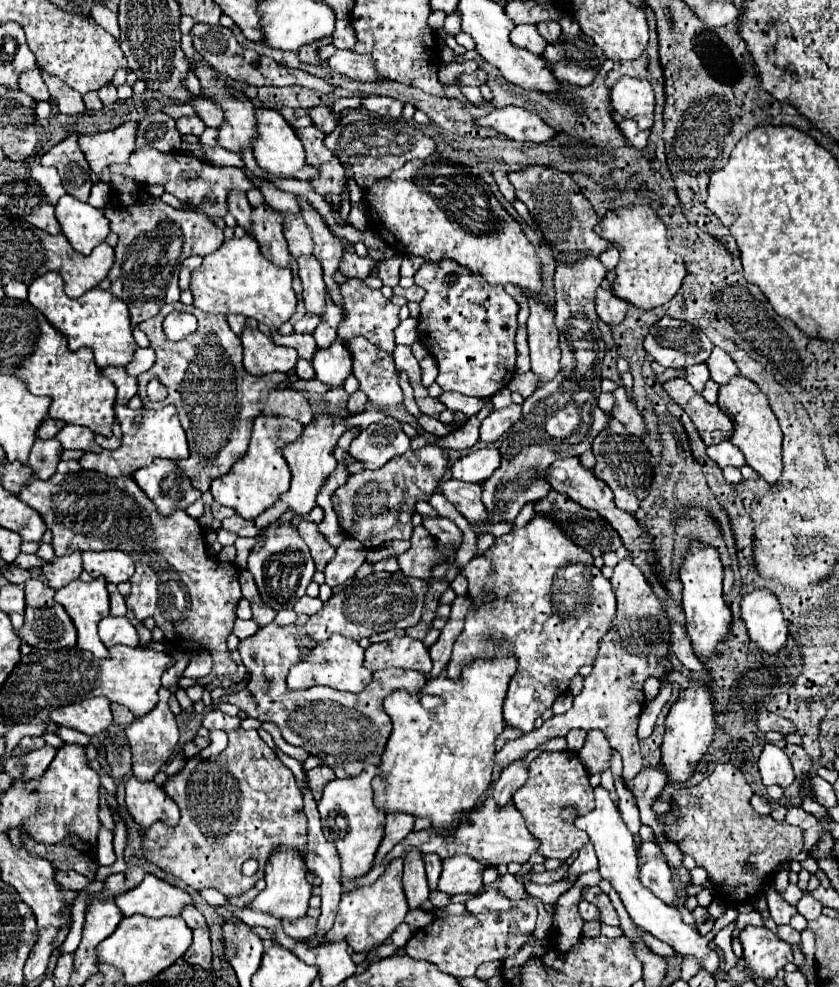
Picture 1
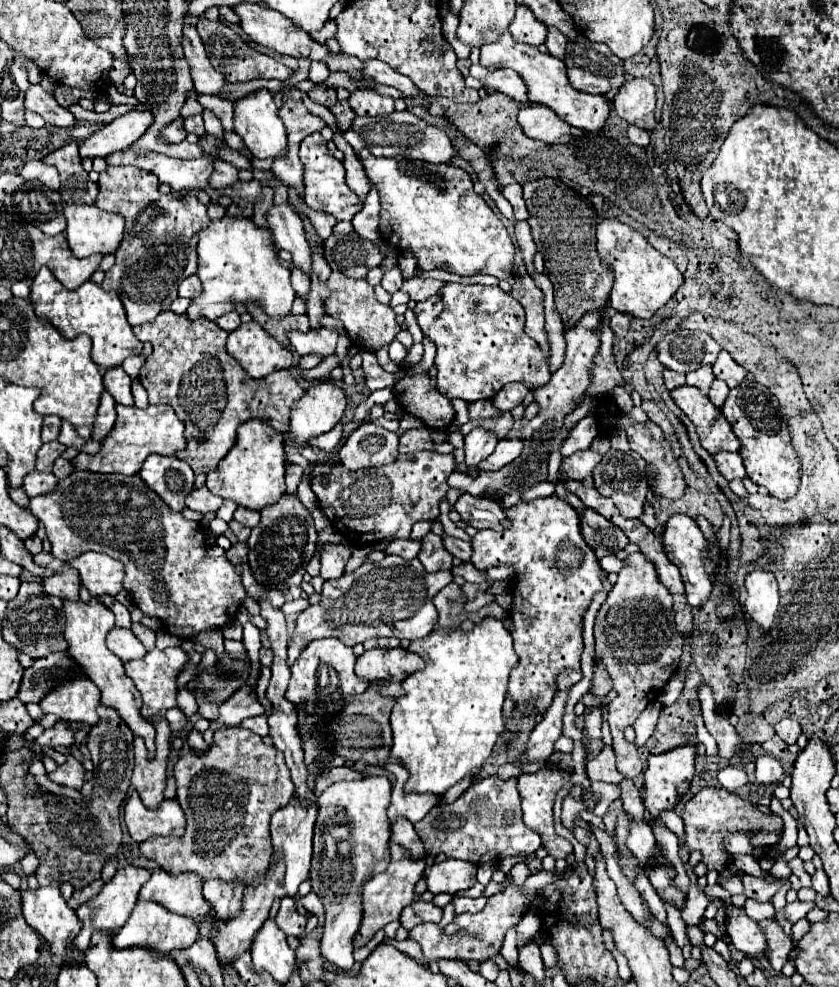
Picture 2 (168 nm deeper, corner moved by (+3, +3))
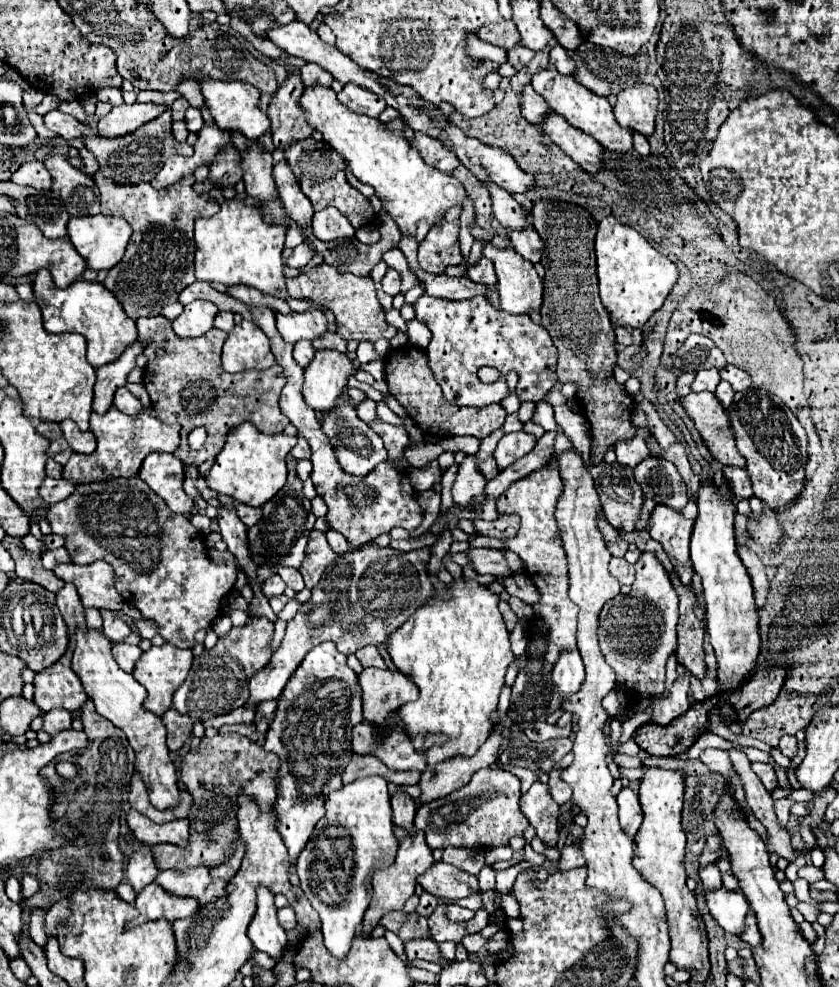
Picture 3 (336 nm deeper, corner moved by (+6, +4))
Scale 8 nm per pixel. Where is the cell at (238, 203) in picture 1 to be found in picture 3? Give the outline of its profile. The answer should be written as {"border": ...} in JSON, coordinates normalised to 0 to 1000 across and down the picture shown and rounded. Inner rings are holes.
{"border":[[[63,110],[54,117],[54,129],[70,135],[75,141],[97,139],[101,145],[101,151],[106,151],[116,163],[118,163],[118,175],[125,177],[125,181],[135,181],[137,185],[180,185],[187,173],[192,173],[194,165],[211,157],[211,143],[204,135],[204,112],[192,114],[187,121],[168,127],[159,137],[147,137],[144,141],[125,141],[118,139],[113,131],[94,125],[89,119],[73,114],[70,110]]]}

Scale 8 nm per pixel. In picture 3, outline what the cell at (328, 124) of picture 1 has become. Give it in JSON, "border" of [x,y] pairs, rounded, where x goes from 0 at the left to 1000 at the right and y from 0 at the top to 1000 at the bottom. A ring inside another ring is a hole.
{"border":[[[364,64],[359,68],[359,78],[361,78],[364,88],[371,88],[375,84],[380,84],[385,88],[395,88],[395,82],[397,82],[397,78],[385,68],[378,68],[375,64]]]}

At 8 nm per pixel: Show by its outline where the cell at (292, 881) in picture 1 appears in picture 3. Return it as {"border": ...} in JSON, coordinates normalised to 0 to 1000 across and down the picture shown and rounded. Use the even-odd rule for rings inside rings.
{"border":[[[380,651],[373,656],[359,676],[347,684],[344,692],[340,694],[335,708],[330,708],[330,718],[325,724],[325,730],[321,735],[321,741],[316,745],[316,761],[328,763],[333,767],[333,787],[330,787],[330,812],[328,812],[328,824],[333,828],[330,840],[344,860],[344,866],[349,874],[354,872],[356,864],[361,862],[364,854],[371,848],[371,842],[375,840],[378,832],[387,826],[387,810],[395,801],[406,799],[409,791],[406,785],[418,771],[421,759],[418,759],[418,747],[421,737],[433,730],[430,724],[430,694],[426,690],[426,682],[414,676],[414,666],[402,660],[399,651]]]}

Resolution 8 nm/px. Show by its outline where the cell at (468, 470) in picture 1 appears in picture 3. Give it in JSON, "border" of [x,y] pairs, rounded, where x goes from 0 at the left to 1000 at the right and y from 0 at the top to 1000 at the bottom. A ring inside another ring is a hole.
{"border":[[[616,437],[616,439],[604,439],[592,455],[590,455],[590,465],[592,465],[592,471],[597,475],[607,473],[609,469],[614,469],[616,465],[621,465],[623,461],[628,461],[635,453],[638,453],[640,445],[626,437]]]}

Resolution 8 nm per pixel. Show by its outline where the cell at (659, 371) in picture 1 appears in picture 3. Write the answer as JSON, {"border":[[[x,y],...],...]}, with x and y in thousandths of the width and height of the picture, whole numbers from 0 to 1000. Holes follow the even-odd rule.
{"border":[[[812,378],[812,380],[807,382],[807,398],[809,398],[812,402],[816,402],[816,400],[824,398],[824,388],[826,388],[826,384],[828,384],[828,378]]]}

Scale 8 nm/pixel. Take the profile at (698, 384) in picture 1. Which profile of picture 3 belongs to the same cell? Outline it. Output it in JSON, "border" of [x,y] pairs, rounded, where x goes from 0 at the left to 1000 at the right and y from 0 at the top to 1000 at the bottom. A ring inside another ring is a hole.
{"border":[[[836,374],[826,386],[826,396],[833,398],[833,396],[852,396],[852,392],[857,390],[859,382],[857,382],[857,376],[855,374]]]}

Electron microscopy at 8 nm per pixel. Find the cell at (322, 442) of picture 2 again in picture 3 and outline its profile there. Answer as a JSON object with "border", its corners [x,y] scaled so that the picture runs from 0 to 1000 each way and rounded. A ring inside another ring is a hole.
{"border":[[[287,429],[273,443],[266,457],[259,461],[256,471],[244,481],[247,491],[266,502],[278,504],[282,510],[313,514],[342,487],[340,463],[352,453],[354,442],[338,440],[317,441],[299,429]]]}

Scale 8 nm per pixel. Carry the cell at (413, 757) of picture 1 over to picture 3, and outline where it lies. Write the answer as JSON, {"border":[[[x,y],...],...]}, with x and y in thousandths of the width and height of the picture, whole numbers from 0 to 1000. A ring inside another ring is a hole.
{"border":[[[542,587],[538,593],[533,593],[535,601],[533,605],[523,605],[521,601],[507,615],[499,615],[487,629],[480,631],[478,637],[468,639],[464,647],[459,649],[461,662],[466,670],[478,678],[483,684],[487,684],[495,694],[499,696],[499,708],[492,712],[483,712],[473,720],[473,726],[480,730],[492,755],[502,759],[507,751],[507,743],[528,743],[535,747],[535,751],[526,757],[514,757],[509,761],[509,773],[514,779],[518,779],[521,773],[545,767],[545,765],[564,765],[571,755],[583,747],[588,733],[583,730],[583,724],[592,720],[592,708],[595,700],[602,692],[604,676],[611,672],[609,651],[607,651],[607,639],[600,631],[600,625],[592,617],[595,603],[585,601],[578,593],[571,593],[564,587]]]}

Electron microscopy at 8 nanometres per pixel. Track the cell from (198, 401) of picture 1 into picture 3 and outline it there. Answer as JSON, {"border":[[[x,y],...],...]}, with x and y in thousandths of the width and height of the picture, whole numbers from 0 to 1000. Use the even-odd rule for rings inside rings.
{"border":[[[194,319],[163,323],[163,333],[166,345],[182,343],[170,356],[178,364],[170,388],[180,400],[187,422],[197,429],[216,431],[216,451],[206,461],[211,461],[221,471],[240,471],[242,467],[259,463],[271,447],[271,441],[292,427],[302,429],[306,435],[321,441],[335,439],[344,431],[344,425],[333,414],[333,400],[340,392],[340,382],[333,370],[325,370],[316,376],[302,374],[290,378],[271,378],[263,372],[263,352],[271,343],[268,335],[251,333],[249,337],[232,343],[211,343],[204,325]],[[197,341],[199,348],[194,348]],[[190,352],[197,354],[194,362],[187,362],[185,358],[185,354]],[[232,433],[247,435],[247,447],[237,457],[230,457],[223,451],[223,441]]]}

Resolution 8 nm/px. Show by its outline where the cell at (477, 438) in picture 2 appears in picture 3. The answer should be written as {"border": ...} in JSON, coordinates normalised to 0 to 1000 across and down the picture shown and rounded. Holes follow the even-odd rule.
{"border":[[[557,461],[554,467],[547,471],[547,477],[540,489],[540,508],[557,516],[564,516],[580,508],[578,485],[569,477],[569,467],[564,461]]]}

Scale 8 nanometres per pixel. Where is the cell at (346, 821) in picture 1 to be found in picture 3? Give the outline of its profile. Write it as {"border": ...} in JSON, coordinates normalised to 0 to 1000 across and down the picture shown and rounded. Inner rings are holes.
{"border":[[[435,787],[409,795],[390,807],[387,820],[387,828],[380,830],[368,854],[354,868],[354,887],[364,909],[383,927],[387,959],[397,970],[409,972],[440,919],[442,889],[449,880],[468,876],[476,854],[468,846],[464,801],[456,787]],[[395,893],[404,907],[395,907]]]}

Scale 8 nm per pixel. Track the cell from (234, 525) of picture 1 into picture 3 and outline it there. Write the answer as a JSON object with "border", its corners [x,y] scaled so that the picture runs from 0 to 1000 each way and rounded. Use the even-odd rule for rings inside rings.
{"border":[[[282,510],[282,522],[285,526],[294,532],[294,534],[302,534],[309,526],[311,526],[311,516],[304,516],[304,514],[297,514],[297,512],[290,512],[290,510]]]}

